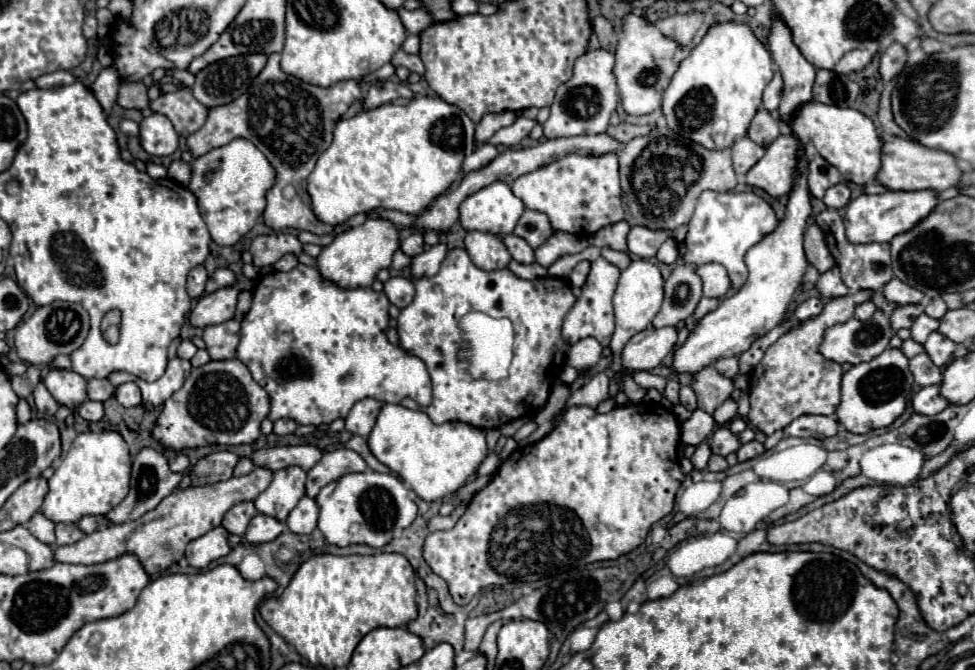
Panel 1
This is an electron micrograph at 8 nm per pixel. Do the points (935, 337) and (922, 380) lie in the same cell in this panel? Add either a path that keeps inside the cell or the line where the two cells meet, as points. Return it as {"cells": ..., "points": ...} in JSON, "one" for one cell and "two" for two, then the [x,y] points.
{"cells":"two","points":[[924,352],[927,352],[927,355],[929,355],[931,361],[933,361],[933,363],[935,363],[937,367],[942,367],[943,369]]}

